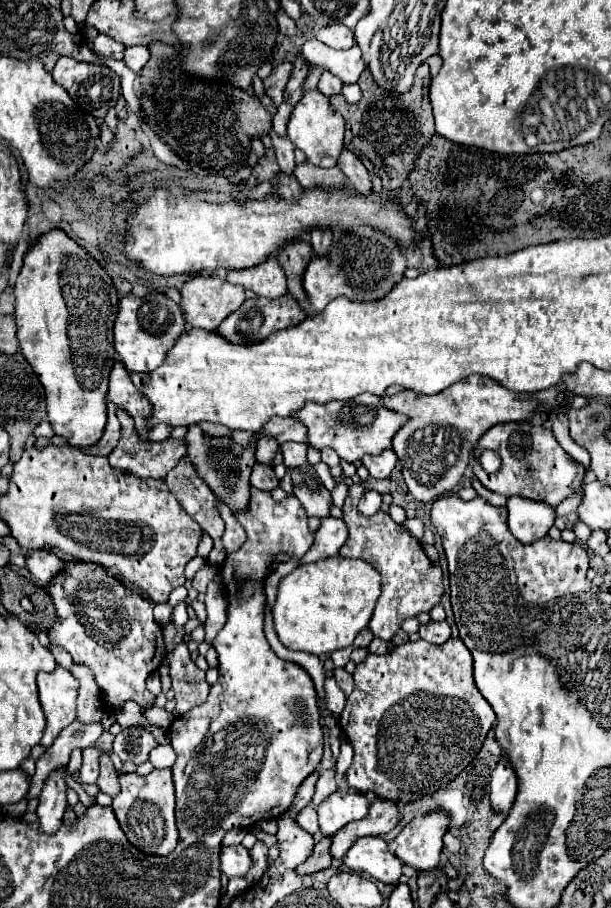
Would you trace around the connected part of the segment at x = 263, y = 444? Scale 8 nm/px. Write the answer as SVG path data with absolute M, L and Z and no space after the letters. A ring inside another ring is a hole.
M259 437L259 441L257 441L257 459L259 459L259 463L273 463L273 457L275 457L275 453L279 451L279 443L277 443L277 439L271 439L271 437Z

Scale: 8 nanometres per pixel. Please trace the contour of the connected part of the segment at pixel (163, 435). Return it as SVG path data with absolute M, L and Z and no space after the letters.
M159 423L159 425L155 425L155 427L151 429L149 439L151 439L151 441L161 441L161 439L167 439L167 437L171 435L171 431L173 431L173 427L171 427L169 423Z

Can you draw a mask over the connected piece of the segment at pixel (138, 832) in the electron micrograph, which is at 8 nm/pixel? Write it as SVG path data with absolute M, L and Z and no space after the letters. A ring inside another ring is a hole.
M153 769L149 775L129 775L119 777L121 793L113 797L113 811L119 819L121 829L127 839L149 855L169 855L177 845L177 827L175 827L175 787L171 769Z

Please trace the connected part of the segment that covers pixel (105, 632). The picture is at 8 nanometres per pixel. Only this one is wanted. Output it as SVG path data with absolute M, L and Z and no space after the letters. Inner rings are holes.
M67 563L63 575L51 581L49 595L57 609L57 623L47 631L51 643L61 645L75 663L91 667L105 701L113 709L129 699L141 707L151 705L155 697L147 691L145 679L163 661L163 639L157 641L161 627L155 623L153 603L93 563Z

